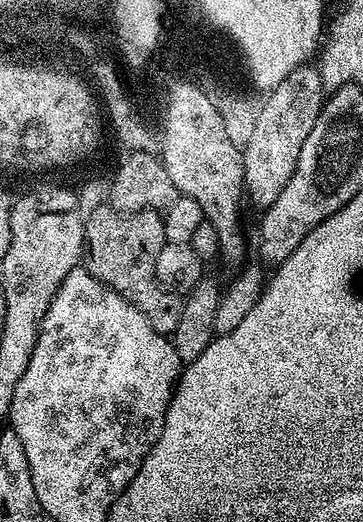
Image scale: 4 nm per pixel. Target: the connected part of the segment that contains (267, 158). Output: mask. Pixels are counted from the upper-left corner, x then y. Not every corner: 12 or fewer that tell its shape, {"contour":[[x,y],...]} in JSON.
{"contour":[[315,66],[259,104],[242,143],[246,199],[278,201],[323,107]]}

